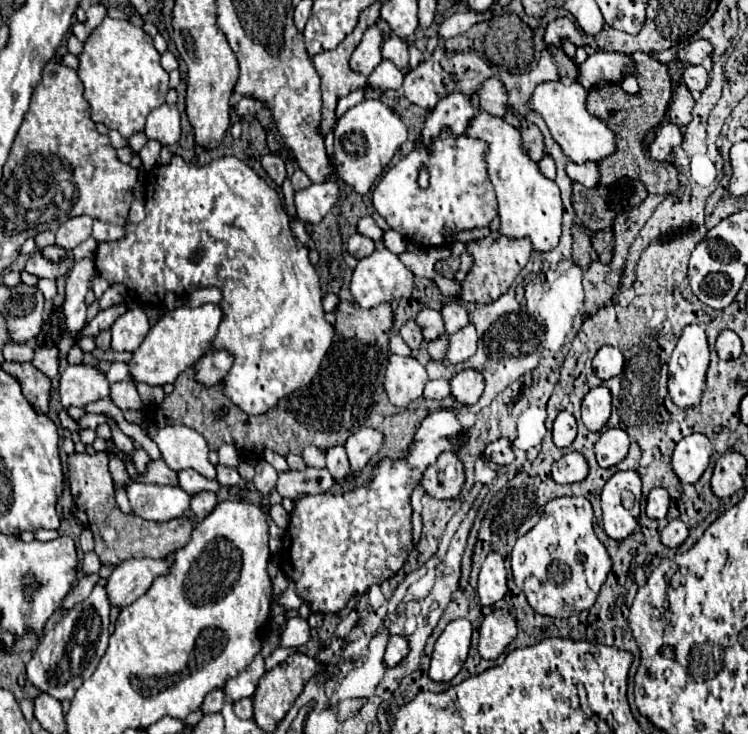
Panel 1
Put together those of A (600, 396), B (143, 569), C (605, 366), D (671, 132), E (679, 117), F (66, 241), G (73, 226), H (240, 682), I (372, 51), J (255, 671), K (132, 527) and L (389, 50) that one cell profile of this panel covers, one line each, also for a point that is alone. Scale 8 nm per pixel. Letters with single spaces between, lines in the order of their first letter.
A
B
C
D
E
F G
H J
I
K
L

